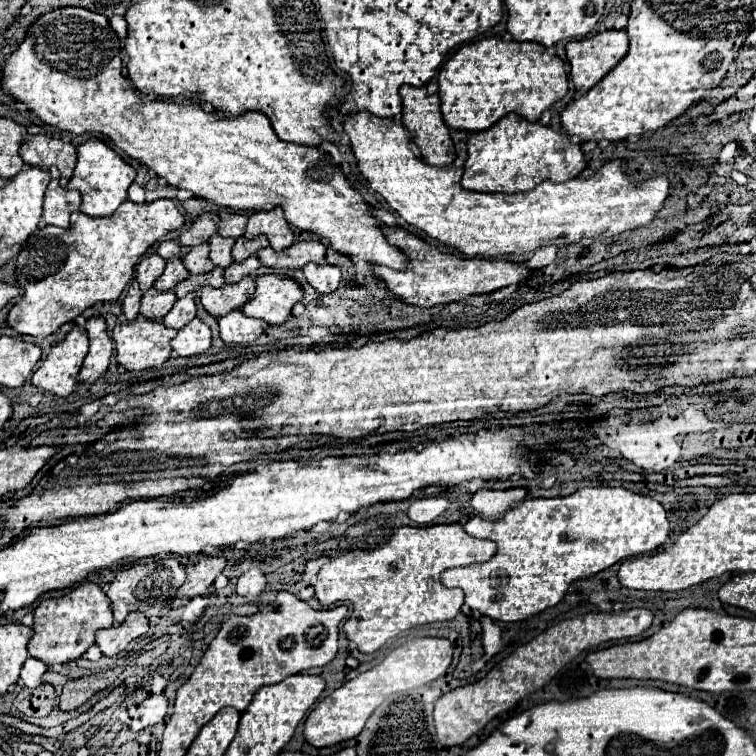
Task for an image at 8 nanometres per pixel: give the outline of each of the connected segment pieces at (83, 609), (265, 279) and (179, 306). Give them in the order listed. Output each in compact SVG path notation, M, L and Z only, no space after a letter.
M82 582L64 596L40 600L38 608L34 610L34 636L28 642L28 654L42 660L46 666L76 660L94 644L96 630L108 628L112 622L108 596L98 584Z
M264 274L256 282L256 292L242 308L246 316L260 318L268 324L282 324L292 312L292 306L302 300L302 286L282 274Z
M188 294L184 298L178 298L176 304L172 306L172 310L162 318L164 326L180 330L184 328L192 318L196 318L196 304L194 304L194 296Z

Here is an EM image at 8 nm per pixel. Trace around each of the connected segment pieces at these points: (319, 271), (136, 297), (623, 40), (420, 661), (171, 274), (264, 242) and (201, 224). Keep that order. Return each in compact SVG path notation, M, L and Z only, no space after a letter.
M306 264L304 268L304 276L308 280L308 284L318 290L320 294L328 294L328 292L334 292L338 288L338 282L340 282L340 268L338 266L332 266L332 264Z
M132 280L132 282L128 284L126 296L124 296L124 300L122 300L122 312L126 314L128 320L134 320L134 318L138 316L138 310L140 310L140 296L142 296L142 292L140 292L136 280Z
M606 30L592 38L570 40L566 44L566 56L570 62L570 76L576 90L582 94L588 92L596 82L600 82L610 72L610 68L614 68L622 60L622 56L626 56L626 52L628 52L628 36L624 30Z
M428 636L404 642L402 646L394 648L380 664L348 680L338 690L334 690L332 696L320 700L304 722L304 738L316 748L334 746L338 742L356 738L362 732L368 716L382 704L382 700L386 700L386 696L418 688L436 680L446 672L450 662L452 662L452 644L446 638Z
M174 256L166 262L166 268L164 268L164 274L154 282L154 288L164 292L164 290L172 290L178 282L182 282L184 278L188 278L190 272L184 268L182 264L182 258Z
M262 234L262 236L256 236L256 238L252 238L252 240L240 236L240 238L236 240L234 248L232 248L232 256L234 256L236 262L242 262L242 260L246 260L248 256L256 254L256 250L260 250L260 248L264 248L264 246L268 246L268 238L266 238L264 234Z
M204 212L200 214L190 226L188 230L180 232L180 244L184 246L194 246L194 244L202 244L206 242L214 232L216 232L216 226L218 226L218 214L214 212Z

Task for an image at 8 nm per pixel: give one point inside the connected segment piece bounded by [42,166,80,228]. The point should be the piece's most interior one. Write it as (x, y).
(59, 203)

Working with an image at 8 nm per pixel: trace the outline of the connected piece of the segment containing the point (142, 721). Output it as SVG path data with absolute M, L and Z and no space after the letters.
M150 694L138 708L130 722L130 730L138 732L142 728L148 728L156 722L162 722L168 710L168 700L164 694Z

